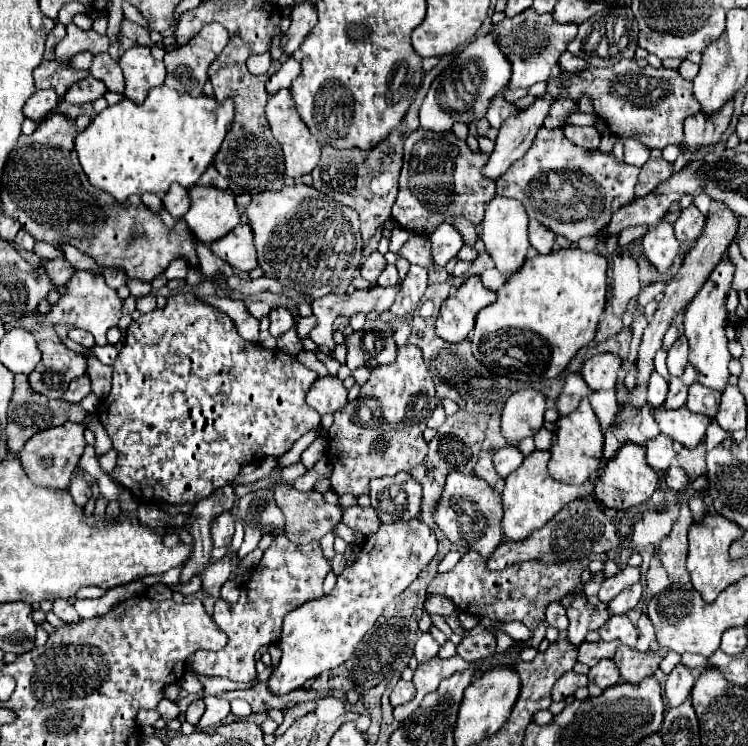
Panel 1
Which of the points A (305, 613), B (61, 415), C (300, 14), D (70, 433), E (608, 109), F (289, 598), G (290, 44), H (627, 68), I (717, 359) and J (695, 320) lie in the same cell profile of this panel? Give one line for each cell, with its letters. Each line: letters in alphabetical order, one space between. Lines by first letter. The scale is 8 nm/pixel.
A
B
C G
D
E H
F
I J

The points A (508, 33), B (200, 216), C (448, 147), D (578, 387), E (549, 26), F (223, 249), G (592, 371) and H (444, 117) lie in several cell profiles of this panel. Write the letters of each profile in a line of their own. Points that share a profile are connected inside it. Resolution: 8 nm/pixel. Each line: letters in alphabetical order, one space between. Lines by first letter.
A E
B
C
D
F
G
H

